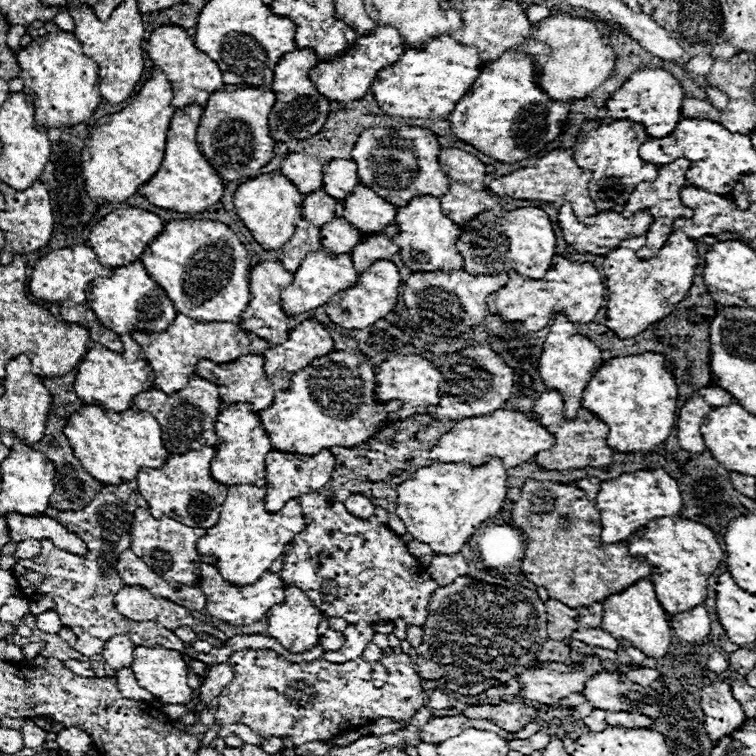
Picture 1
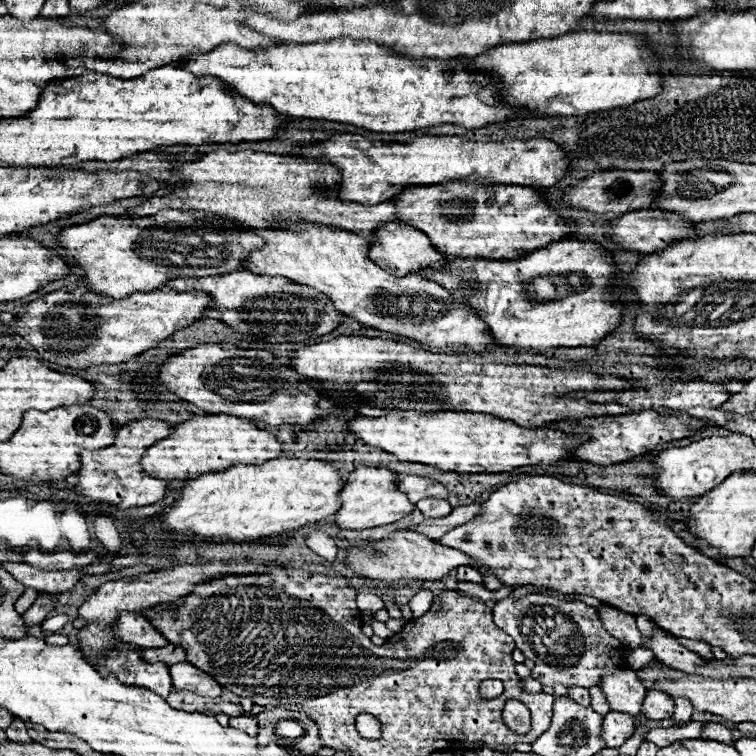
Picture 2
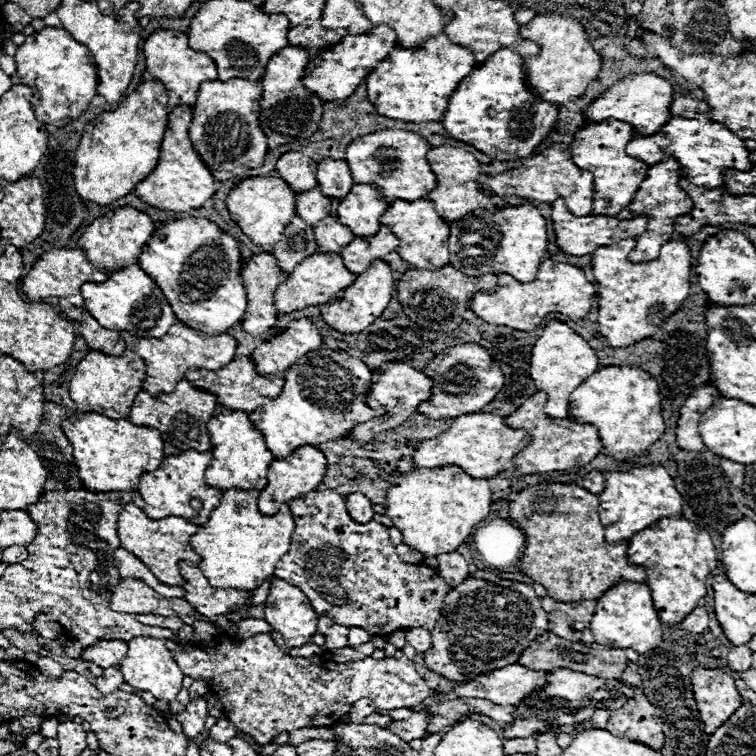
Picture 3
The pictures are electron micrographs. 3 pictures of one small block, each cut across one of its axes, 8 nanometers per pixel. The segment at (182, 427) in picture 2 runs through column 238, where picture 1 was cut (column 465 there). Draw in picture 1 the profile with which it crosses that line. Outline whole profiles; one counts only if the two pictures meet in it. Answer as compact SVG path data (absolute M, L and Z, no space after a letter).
M498 410L492 416L460 420L452 428L452 432L446 432L438 440L436 448L432 448L430 452L430 458L436 462L462 462L470 466L480 466L486 464L490 458L500 458L504 460L506 468L512 468L520 462L528 462L538 452L548 450L554 444L556 436L548 432L538 420L516 410Z

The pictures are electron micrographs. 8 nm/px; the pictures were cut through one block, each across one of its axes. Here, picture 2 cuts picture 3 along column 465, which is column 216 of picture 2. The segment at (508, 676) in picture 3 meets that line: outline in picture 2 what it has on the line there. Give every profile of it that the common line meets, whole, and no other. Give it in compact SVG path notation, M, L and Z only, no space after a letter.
M188 662L172 664L170 674L172 674L174 690L190 690L190 692L198 692L200 696L210 696L210 698L218 698L222 692L222 686L210 674L194 668Z

